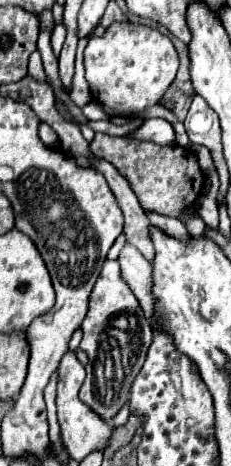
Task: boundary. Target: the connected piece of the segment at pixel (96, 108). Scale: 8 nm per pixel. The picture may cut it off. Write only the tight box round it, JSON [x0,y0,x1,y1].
[82,101,110,121]

